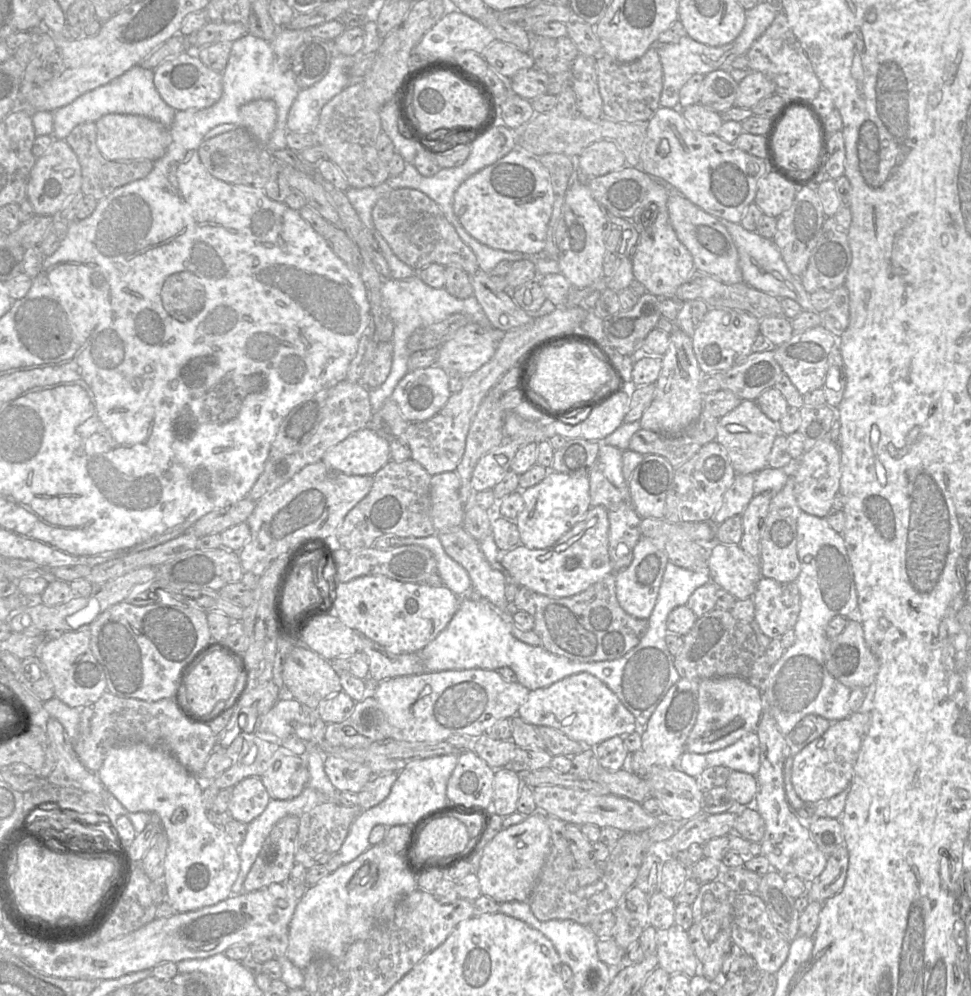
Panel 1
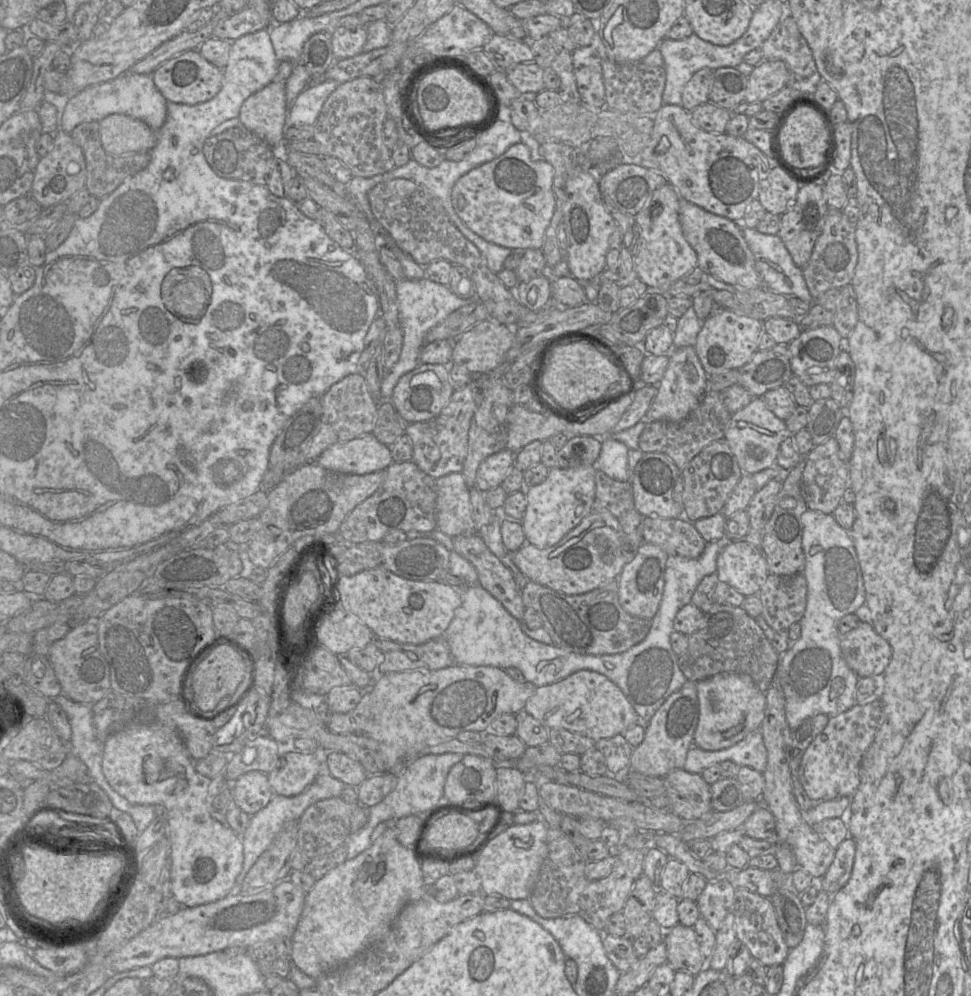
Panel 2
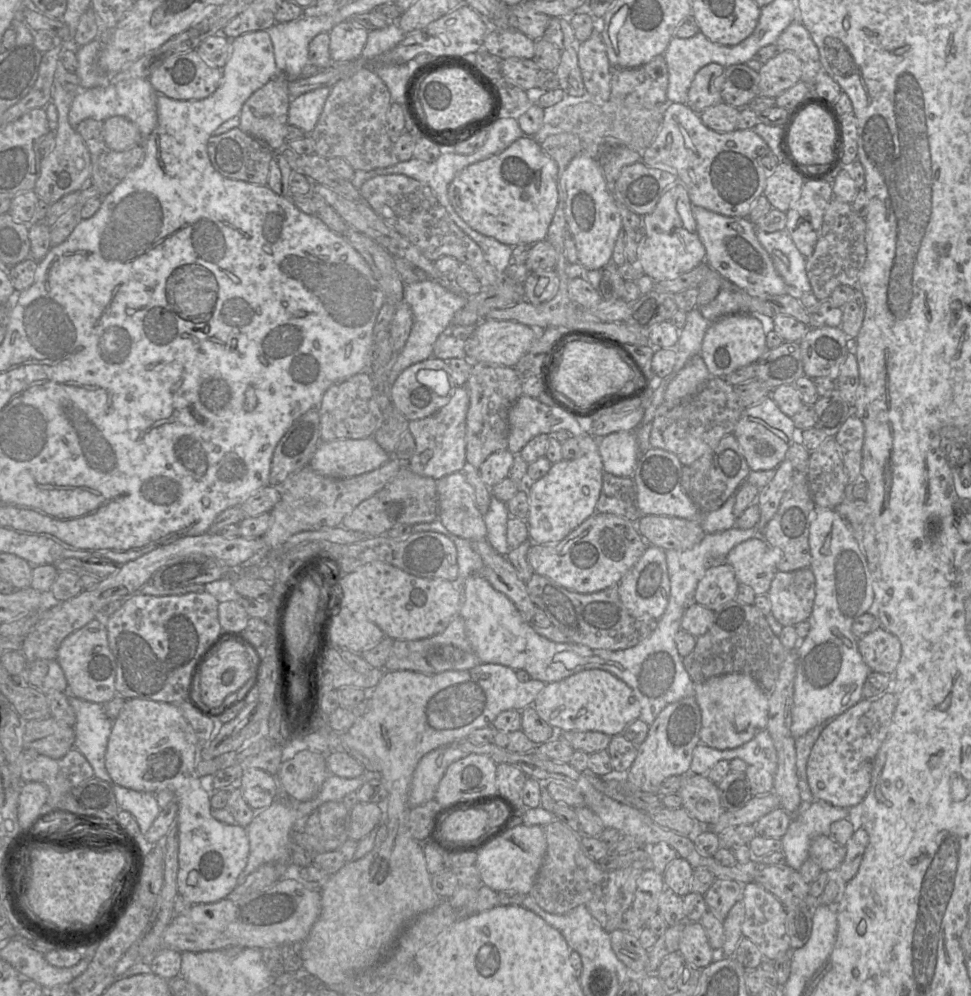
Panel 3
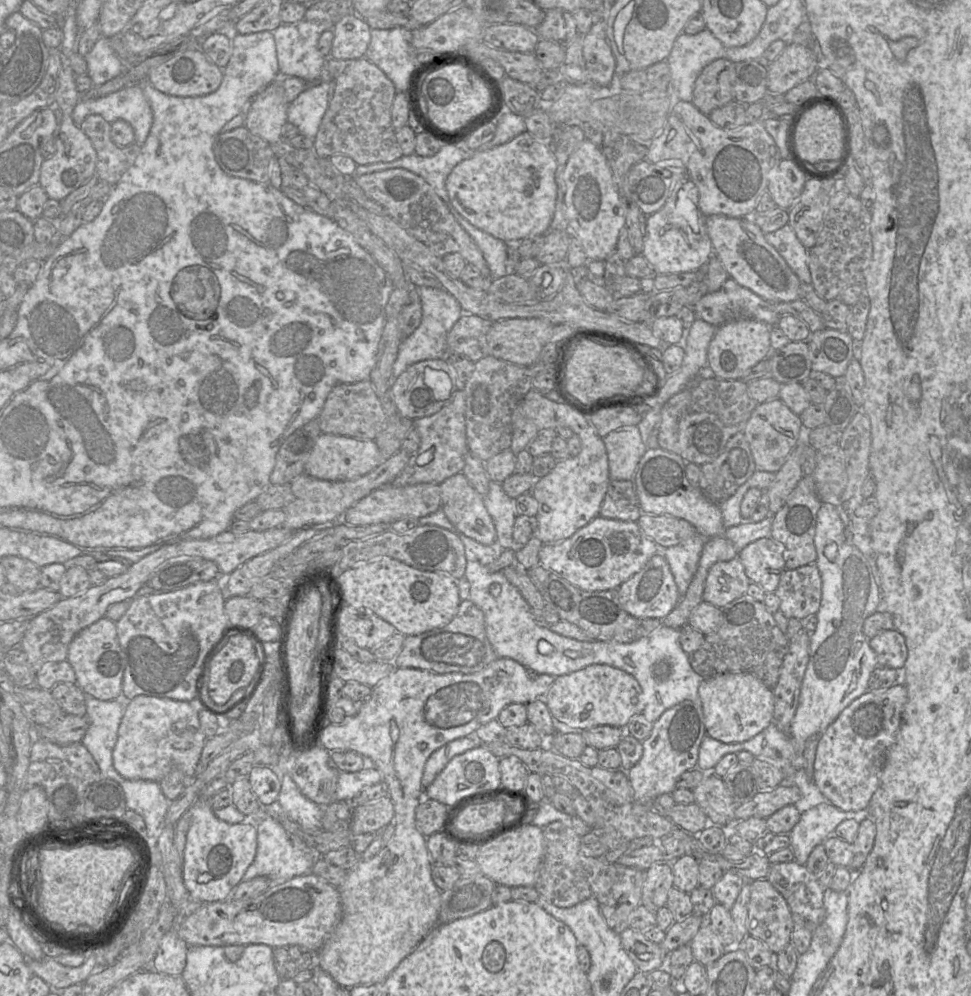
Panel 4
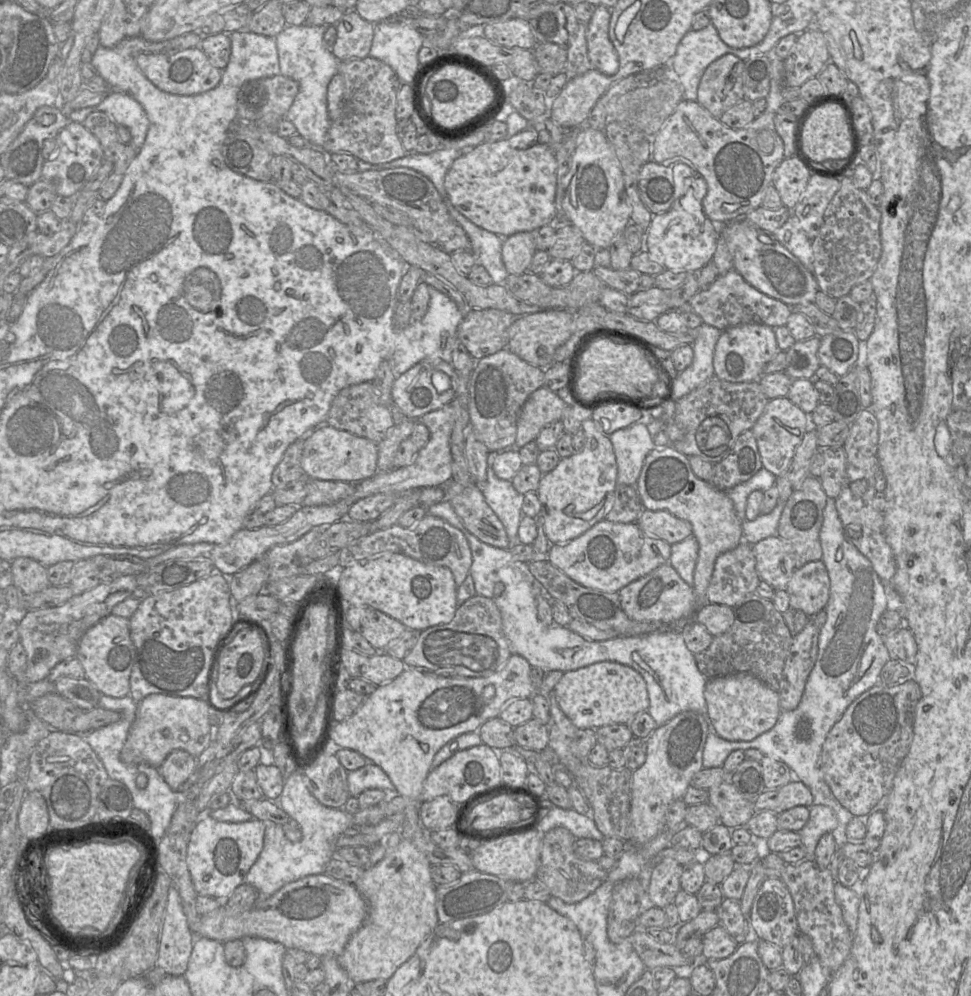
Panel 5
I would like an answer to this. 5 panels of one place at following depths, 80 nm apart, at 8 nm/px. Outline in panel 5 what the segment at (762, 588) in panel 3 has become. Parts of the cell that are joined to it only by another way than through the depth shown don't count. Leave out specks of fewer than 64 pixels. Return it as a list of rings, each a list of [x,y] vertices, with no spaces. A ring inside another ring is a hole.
[[[773,535],[753,544],[752,549],[760,579],[775,591],[785,590],[796,569],[792,545]]]

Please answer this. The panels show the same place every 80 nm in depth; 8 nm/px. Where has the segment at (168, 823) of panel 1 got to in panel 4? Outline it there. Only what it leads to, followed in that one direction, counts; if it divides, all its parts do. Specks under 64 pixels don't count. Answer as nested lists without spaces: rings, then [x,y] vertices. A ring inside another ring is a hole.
[[[139,695],[126,701],[113,749],[113,765],[117,772],[129,780],[160,782],[173,768],[178,768],[187,777],[193,777],[207,740],[198,717],[201,707],[195,698],[188,702]],[[197,799],[190,807],[191,825],[187,832],[183,856],[183,880],[190,895],[203,902],[224,901],[242,881],[257,852],[257,827],[250,823],[229,824],[219,820],[207,799]]]

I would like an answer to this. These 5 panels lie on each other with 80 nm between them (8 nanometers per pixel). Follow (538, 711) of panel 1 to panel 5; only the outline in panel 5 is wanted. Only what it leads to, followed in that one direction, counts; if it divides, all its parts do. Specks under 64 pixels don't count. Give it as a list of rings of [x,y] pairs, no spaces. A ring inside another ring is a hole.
[[[598,662],[563,674],[553,690],[559,707],[578,729],[598,729],[611,724],[627,724],[638,713],[647,711],[649,697],[646,682],[633,668],[617,662]]]

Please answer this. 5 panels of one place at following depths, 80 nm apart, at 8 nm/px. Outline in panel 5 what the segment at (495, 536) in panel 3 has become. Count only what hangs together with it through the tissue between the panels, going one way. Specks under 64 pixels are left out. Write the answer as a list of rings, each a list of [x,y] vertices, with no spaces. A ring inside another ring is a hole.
[[[498,451],[489,452],[487,478],[480,486],[487,504],[502,522],[512,547],[521,543],[518,538],[518,527],[523,516],[521,511],[523,495],[515,490],[511,481],[499,479],[495,475],[492,465],[498,453]]]

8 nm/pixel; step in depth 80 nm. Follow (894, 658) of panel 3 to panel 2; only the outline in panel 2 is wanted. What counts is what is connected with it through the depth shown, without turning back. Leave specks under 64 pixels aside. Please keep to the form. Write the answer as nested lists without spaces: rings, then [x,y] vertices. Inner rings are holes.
[[[861,622],[841,636],[840,648],[848,667],[859,678],[883,676],[891,657],[892,648],[869,623]]]

